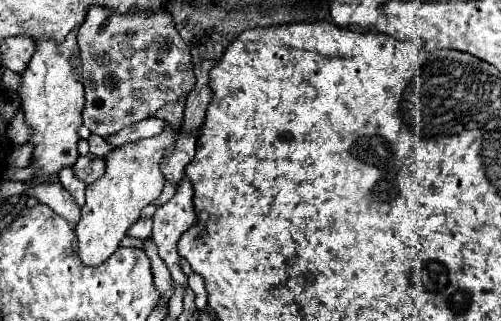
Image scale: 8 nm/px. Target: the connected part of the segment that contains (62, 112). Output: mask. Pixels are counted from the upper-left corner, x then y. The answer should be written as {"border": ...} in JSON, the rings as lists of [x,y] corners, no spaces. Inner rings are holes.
{"border":[[[76,29],[66,37],[64,43],[58,41],[36,41],[38,51],[34,53],[28,69],[22,73],[22,85],[18,89],[22,97],[22,109],[26,115],[26,123],[32,127],[34,143],[34,161],[38,167],[38,179],[48,179],[50,175],[58,175],[60,167],[72,167],[78,159],[76,143],[78,143],[78,127],[80,109],[84,107],[84,87],[78,81],[80,67],[76,67]]]}

